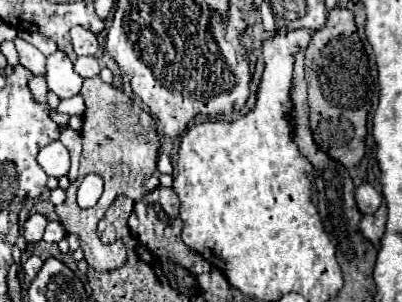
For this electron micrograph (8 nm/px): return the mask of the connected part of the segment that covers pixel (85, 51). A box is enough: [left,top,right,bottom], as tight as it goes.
[71,26,99,56]

